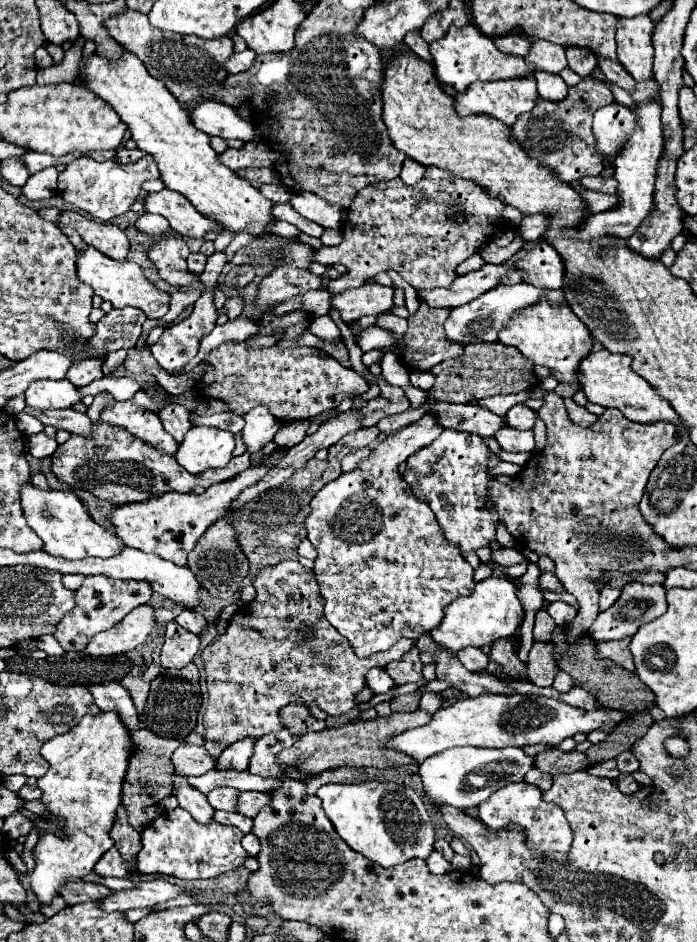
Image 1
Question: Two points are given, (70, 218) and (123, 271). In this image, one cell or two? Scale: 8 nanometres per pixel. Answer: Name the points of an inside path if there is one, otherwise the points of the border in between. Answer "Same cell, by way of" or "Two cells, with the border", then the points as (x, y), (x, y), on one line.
Two cells, with the border (64, 225), (74, 228), (81, 235), (85, 244), (96, 248), (105, 256), (110, 256), (113, 260), (118, 261), (126, 259)

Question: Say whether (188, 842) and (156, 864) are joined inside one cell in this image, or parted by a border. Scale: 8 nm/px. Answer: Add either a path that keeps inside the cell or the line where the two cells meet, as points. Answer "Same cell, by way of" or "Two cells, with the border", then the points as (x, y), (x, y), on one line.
Same cell, by way of (166, 832), (154, 851)

